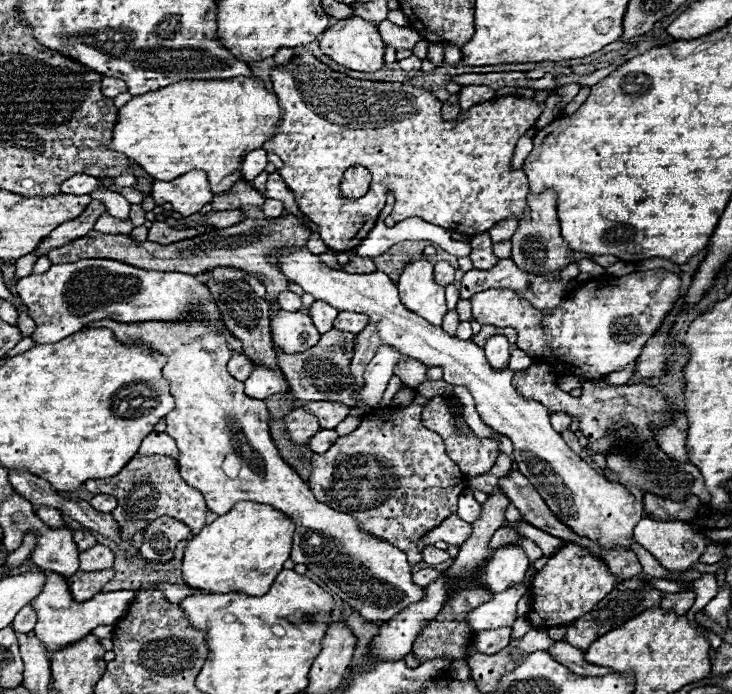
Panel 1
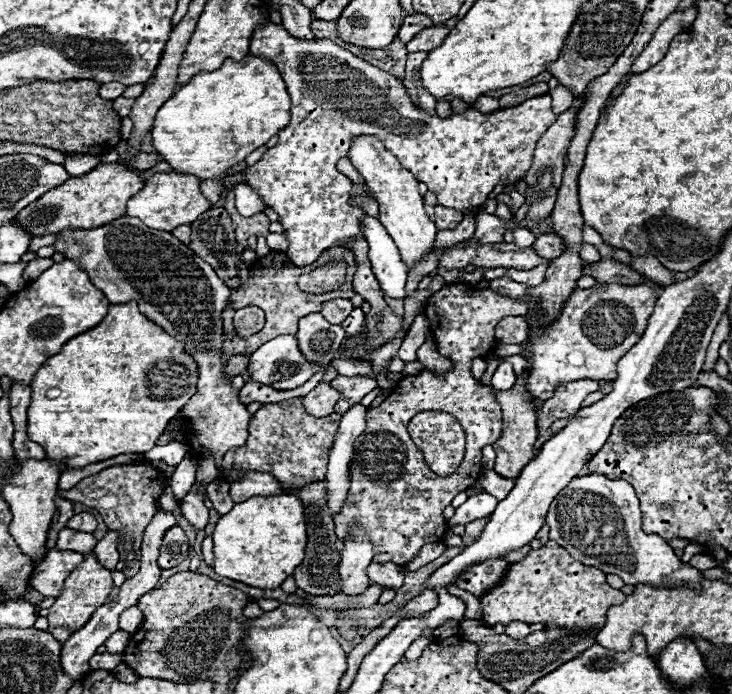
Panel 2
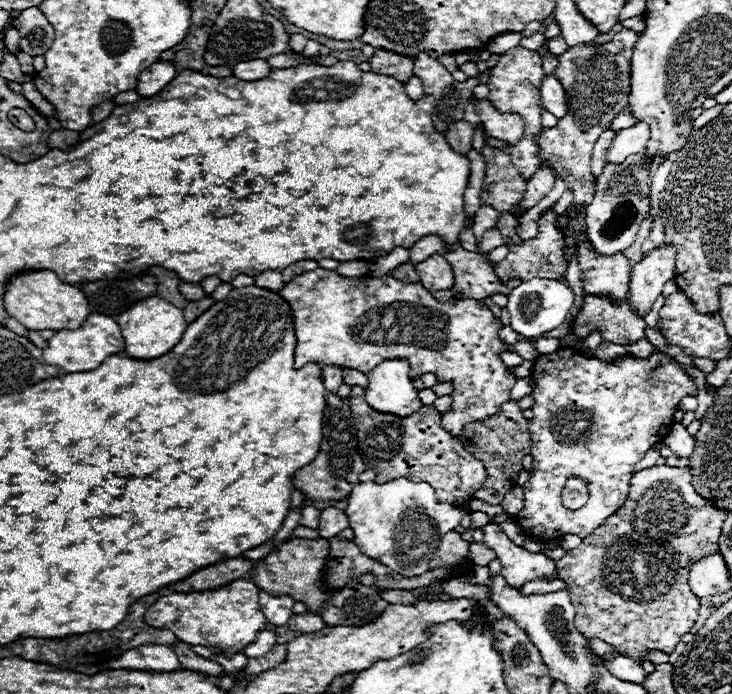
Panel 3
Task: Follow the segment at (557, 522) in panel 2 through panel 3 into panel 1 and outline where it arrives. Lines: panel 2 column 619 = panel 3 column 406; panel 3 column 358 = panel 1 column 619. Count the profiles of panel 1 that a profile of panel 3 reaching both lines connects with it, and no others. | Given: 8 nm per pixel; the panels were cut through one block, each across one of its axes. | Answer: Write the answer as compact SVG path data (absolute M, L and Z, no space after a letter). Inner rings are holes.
M278 248L274 252L274 264L282 268L290 282L296 282L304 292L312 294L316 300L324 300L330 306L346 312L360 312L370 318L368 326L356 336L354 358L350 370L358 380L356 406L360 416L366 416L372 408L364 406L360 390L364 384L364 368L374 358L374 352L382 344L390 344L396 352L422 362L428 368L440 366L446 374L446 382L452 386L466 386L472 396L476 410L486 426L494 432L506 436L514 444L514 460L518 470L538 488L540 496L546 500L554 516L564 522L578 536L586 536L600 544L600 548L630 548L634 542L634 526L644 516L642 502L638 502L622 484L610 482L606 476L598 474L590 464L586 464L572 448L562 440L562 436L550 426L550 412L536 400L528 400L516 392L512 386L512 376L516 372L506 368L494 370L484 354L484 348L476 346L472 340L458 340L442 328L434 328L422 316L410 312L398 296L396 284L384 272L372 274L348 274L342 270L328 268L320 262L316 254L308 248Z

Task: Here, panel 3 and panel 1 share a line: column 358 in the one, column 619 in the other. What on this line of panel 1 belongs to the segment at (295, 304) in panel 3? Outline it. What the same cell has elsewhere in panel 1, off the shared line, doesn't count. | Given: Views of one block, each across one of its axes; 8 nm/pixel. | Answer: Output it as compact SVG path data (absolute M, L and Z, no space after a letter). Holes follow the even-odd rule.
M656 268L648 272L632 272L626 276L606 276L592 280L572 290L570 294L564 294L562 304L558 304L558 308L550 312L536 312L536 308L526 298L518 296L518 292L510 288L488 288L484 292L474 294L470 302L472 302L474 320L478 320L480 324L516 328L518 332L516 346L526 354L538 358L540 362L552 364L554 374L598 380L598 378L606 378L610 372L624 370L640 356L646 340L660 328L666 312L672 310L676 296L680 294L680 286L682 284L678 274Z

